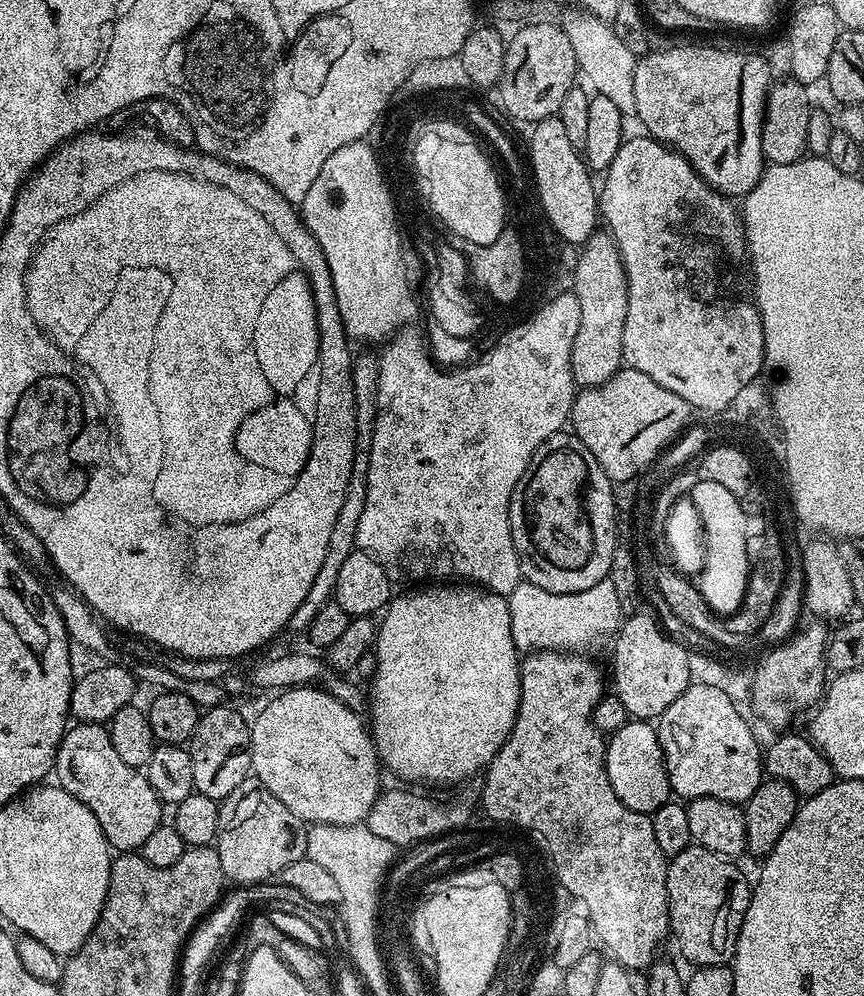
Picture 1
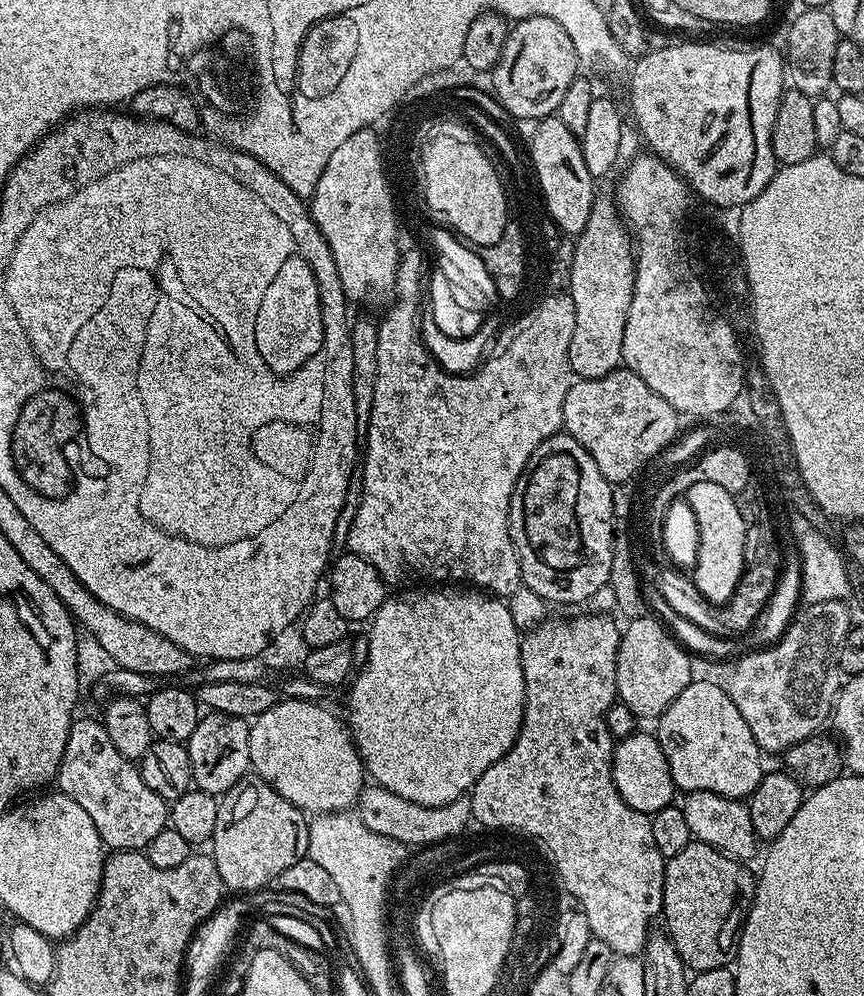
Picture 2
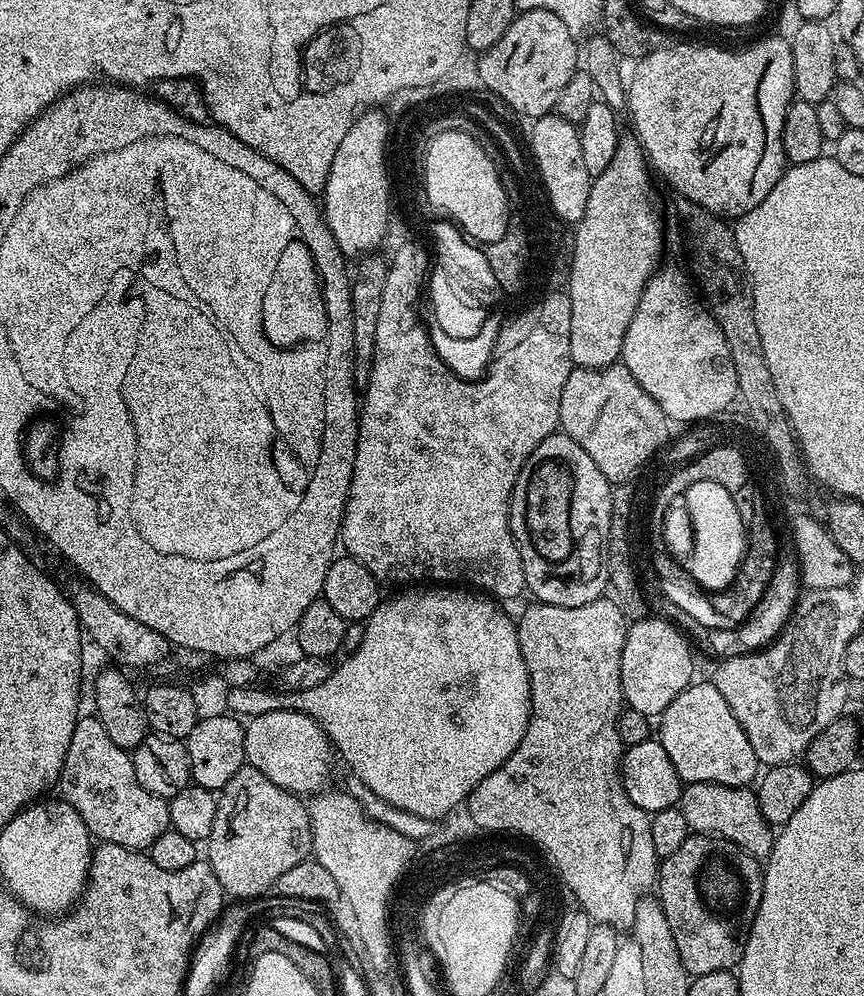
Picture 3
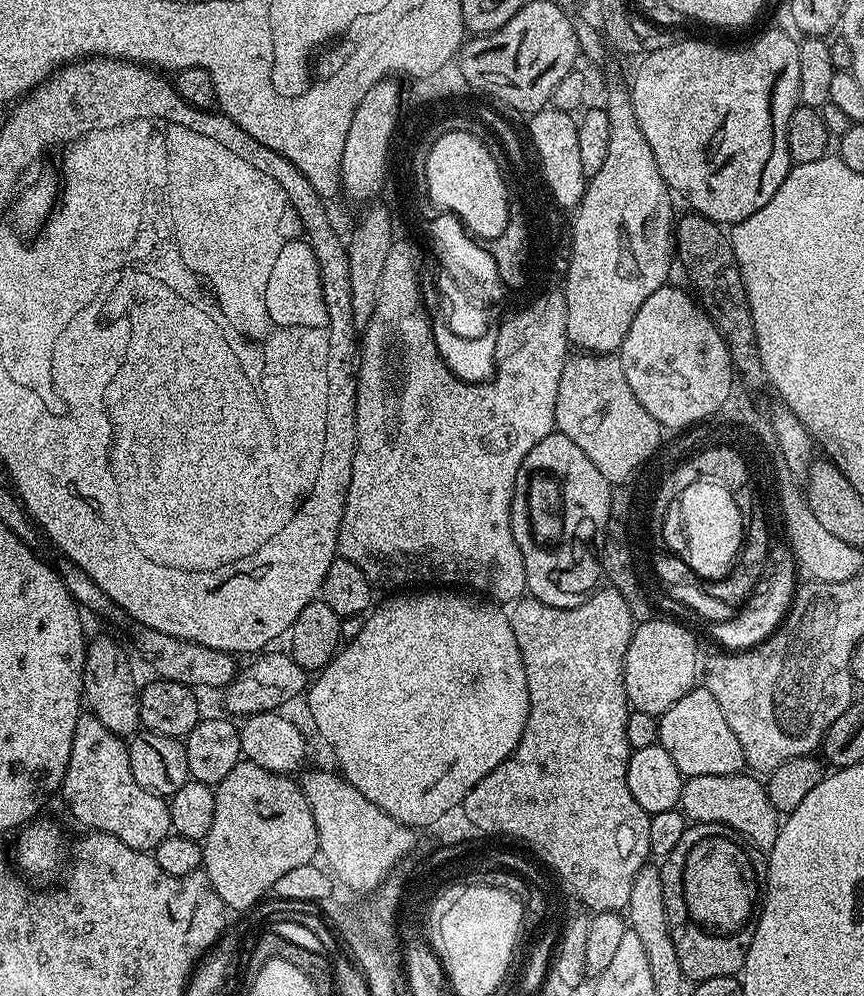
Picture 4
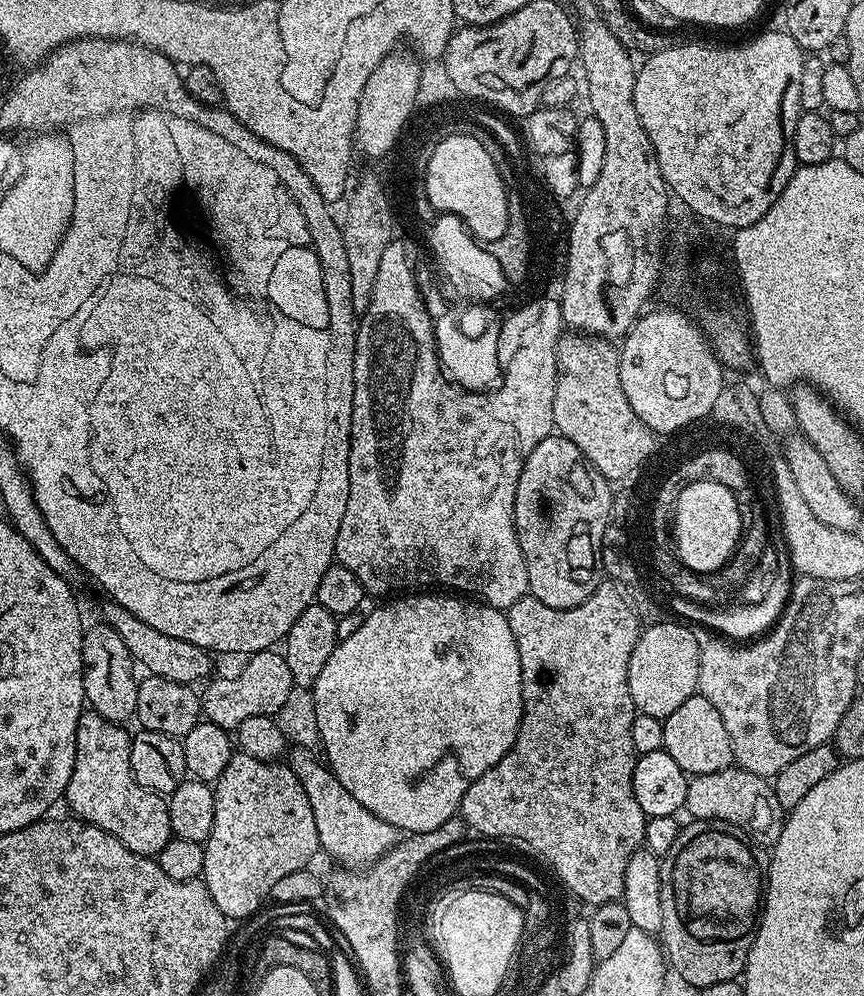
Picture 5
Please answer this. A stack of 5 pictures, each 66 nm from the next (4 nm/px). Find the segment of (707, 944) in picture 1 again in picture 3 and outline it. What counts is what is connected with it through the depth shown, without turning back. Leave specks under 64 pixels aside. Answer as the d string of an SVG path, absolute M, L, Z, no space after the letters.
M690 834L675 854L663 857L658 864L658 899L670 930L674 930L682 966L692 978L739 965L748 925L756 917L764 889L761 861L729 840L719 841L721 859L713 853L717 842L715 836Z

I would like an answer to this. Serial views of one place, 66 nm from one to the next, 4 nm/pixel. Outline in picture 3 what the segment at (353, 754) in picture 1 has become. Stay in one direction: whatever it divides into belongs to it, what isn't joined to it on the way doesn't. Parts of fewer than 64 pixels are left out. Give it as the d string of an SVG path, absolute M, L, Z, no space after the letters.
M280 706L274 713L266 713L261 716L251 717L247 721L246 727L244 729L244 759L247 761L251 767L257 768L262 774L266 774L266 778L270 778L270 782L274 782L278 786L282 786L287 792L294 792L297 794L315 794L325 787L324 784L328 780L328 775L332 772L332 756L334 760L334 749L328 739L328 735L324 733L323 729L320 728L320 723L314 718L310 718L304 712L299 710L293 710L286 708L287 706Z

